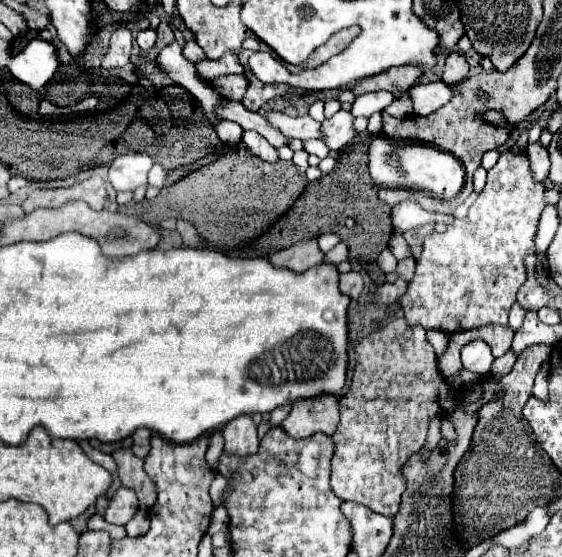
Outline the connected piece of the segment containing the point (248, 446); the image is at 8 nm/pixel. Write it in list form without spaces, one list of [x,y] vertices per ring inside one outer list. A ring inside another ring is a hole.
[[[249,414],[233,418],[229,424],[225,424],[223,438],[225,438],[225,452],[237,456],[255,454],[259,446],[257,426]]]

